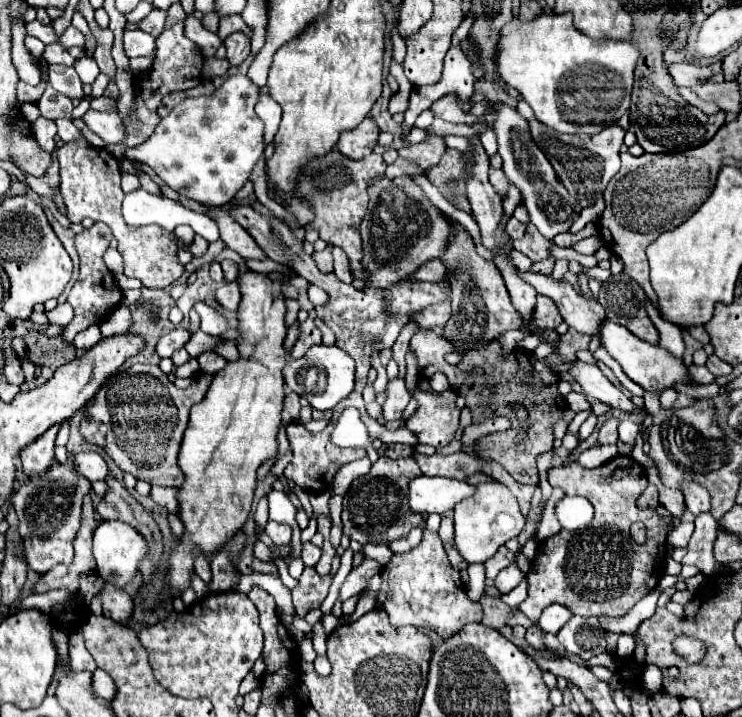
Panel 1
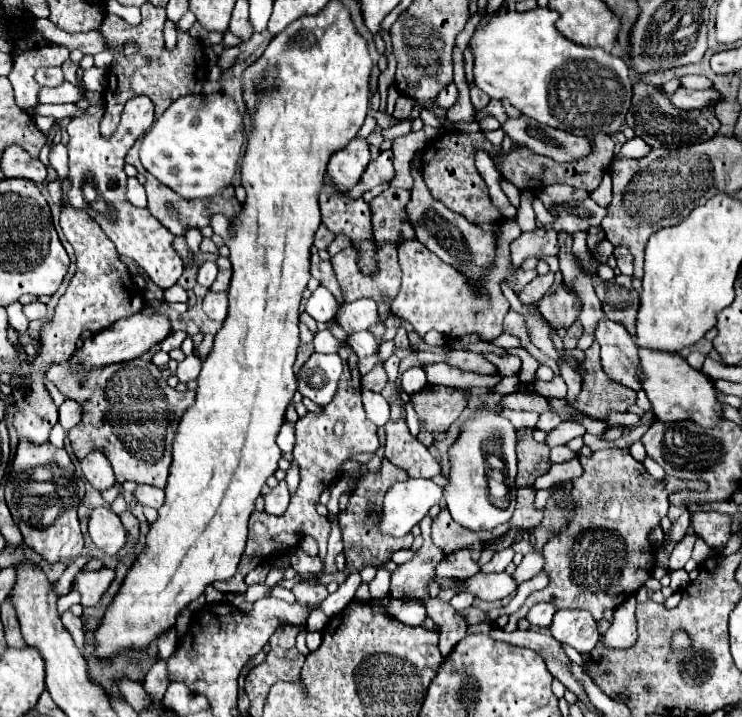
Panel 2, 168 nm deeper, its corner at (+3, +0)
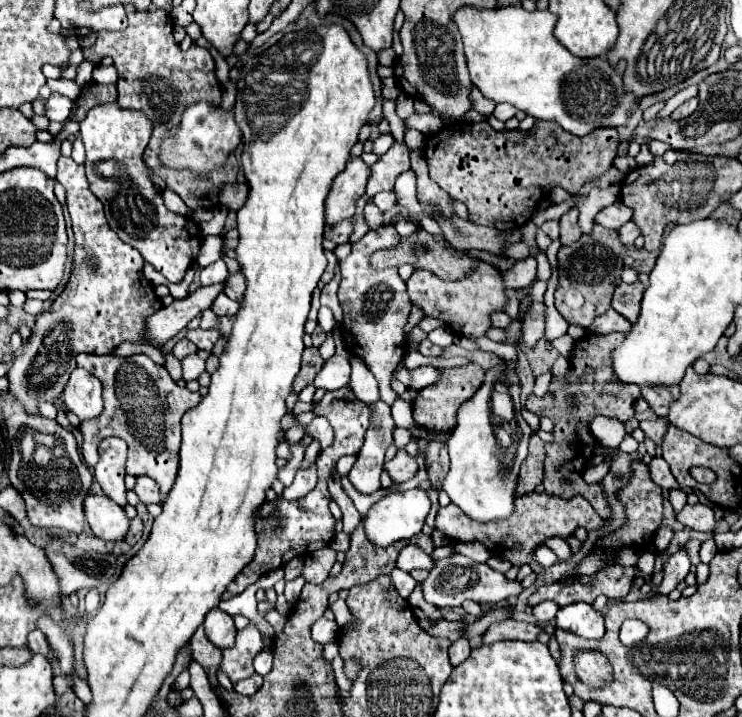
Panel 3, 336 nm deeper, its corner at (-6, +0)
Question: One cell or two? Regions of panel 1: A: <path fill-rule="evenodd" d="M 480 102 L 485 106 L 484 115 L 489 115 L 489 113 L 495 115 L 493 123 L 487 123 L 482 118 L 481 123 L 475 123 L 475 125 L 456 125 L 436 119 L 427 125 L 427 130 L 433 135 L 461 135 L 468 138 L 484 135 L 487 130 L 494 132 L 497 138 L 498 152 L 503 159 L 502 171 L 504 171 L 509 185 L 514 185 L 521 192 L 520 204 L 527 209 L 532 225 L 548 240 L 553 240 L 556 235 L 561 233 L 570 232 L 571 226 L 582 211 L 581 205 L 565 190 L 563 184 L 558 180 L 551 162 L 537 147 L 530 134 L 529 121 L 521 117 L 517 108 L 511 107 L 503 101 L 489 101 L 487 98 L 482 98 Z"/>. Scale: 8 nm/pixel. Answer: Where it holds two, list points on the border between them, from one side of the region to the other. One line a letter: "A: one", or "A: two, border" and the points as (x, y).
A: one

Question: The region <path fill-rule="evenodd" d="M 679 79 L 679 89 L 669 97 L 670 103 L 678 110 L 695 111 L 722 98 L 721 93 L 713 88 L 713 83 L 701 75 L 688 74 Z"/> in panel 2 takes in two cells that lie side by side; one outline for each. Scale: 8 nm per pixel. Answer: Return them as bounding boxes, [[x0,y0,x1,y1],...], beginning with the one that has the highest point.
[[679,74,713,90],[670,87,721,111]]

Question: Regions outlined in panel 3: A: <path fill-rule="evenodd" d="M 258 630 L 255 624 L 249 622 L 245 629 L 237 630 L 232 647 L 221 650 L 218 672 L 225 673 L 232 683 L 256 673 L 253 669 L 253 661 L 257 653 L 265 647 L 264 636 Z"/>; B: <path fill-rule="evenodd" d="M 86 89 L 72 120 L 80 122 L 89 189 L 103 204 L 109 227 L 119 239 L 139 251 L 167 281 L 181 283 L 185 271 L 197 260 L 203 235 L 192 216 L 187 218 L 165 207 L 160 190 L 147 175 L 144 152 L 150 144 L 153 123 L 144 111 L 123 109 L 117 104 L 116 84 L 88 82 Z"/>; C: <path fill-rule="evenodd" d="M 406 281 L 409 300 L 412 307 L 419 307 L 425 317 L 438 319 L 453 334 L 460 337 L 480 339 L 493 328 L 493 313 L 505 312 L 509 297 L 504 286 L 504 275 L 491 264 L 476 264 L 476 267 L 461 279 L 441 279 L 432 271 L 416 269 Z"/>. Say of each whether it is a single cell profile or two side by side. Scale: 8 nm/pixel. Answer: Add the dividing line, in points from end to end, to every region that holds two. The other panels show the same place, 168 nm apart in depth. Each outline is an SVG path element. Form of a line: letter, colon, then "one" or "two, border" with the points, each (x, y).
A: one
B: two, border (115, 102), (95, 104), (80, 122)
C: one

